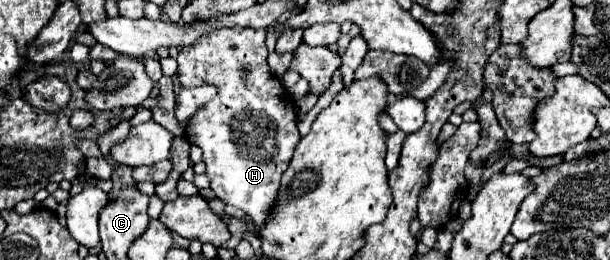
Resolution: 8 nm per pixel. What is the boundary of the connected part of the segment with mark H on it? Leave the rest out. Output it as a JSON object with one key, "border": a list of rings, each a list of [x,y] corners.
{"border":[[[229,28],[225,32],[213,32],[211,36],[203,36],[197,44],[189,46],[189,48],[183,48],[177,56],[177,62],[179,62],[179,78],[181,78],[181,84],[183,86],[205,86],[205,84],[213,84],[217,88],[217,96],[205,104],[205,108],[201,108],[201,112],[197,112],[193,118],[191,118],[191,126],[185,130],[187,132],[187,138],[191,144],[199,146],[203,150],[203,162],[207,164],[207,176],[211,180],[211,188],[215,190],[215,194],[225,202],[225,204],[231,204],[231,206],[237,206],[241,208],[243,212],[247,212],[255,224],[267,224],[273,216],[273,208],[277,206],[277,200],[279,200],[279,188],[281,188],[281,174],[285,172],[291,156],[293,156],[293,150],[295,146],[299,144],[301,140],[301,134],[297,130],[297,110],[295,110],[295,102],[293,98],[285,92],[283,84],[279,82],[277,76],[273,76],[269,72],[269,66],[267,66],[267,48],[265,48],[265,30],[255,30],[255,28]]]}

